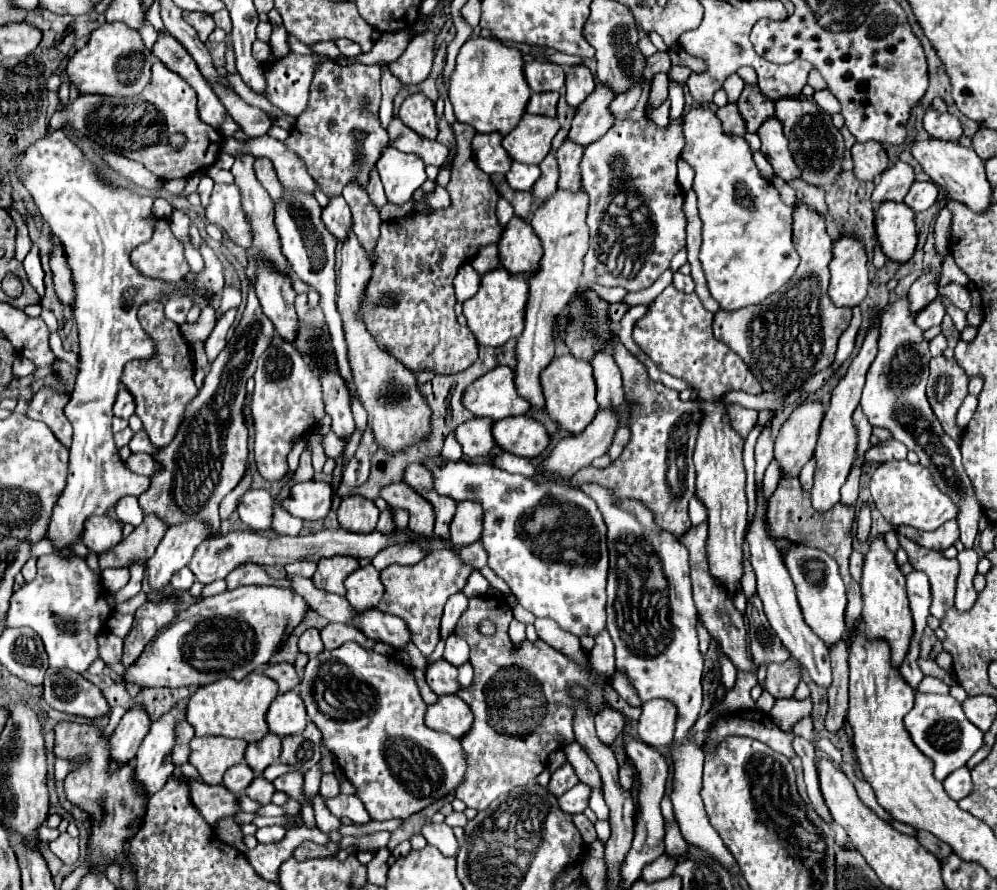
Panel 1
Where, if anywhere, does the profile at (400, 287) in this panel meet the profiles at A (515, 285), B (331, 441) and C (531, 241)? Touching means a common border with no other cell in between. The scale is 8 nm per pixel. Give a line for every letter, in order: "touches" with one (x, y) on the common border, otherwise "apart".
A: touches (473, 334)
B: apart
C: touches (500, 235)

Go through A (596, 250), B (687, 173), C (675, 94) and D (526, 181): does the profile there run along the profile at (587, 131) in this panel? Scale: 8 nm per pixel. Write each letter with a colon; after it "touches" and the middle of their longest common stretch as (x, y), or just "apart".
A: touches (601, 136)
B: apart
C: apart
D: apart

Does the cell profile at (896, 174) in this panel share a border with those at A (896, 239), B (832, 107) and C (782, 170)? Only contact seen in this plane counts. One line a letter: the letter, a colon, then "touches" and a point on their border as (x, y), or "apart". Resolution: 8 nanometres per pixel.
A: touches (889, 200)
B: apart
C: apart

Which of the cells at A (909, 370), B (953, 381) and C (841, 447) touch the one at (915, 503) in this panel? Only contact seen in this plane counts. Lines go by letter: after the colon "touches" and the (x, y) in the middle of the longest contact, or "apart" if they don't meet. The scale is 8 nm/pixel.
A: touches (939, 488)
B: apart
C: apart

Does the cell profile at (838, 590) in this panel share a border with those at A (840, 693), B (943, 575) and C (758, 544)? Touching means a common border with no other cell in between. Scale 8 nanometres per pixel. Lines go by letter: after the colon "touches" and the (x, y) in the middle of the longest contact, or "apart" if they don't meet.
A: touches (836, 644)
B: apart
C: touches (800, 607)

